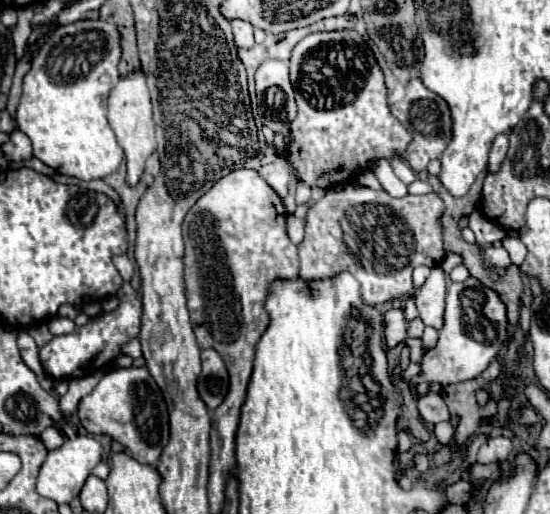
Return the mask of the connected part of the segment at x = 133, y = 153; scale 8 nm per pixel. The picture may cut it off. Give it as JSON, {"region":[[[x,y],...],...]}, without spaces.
{"region":[[[141,68],[129,72],[127,76],[121,76],[119,82],[115,84],[115,88],[109,92],[109,124],[117,136],[119,146],[125,152],[125,160],[127,160],[127,184],[137,184],[143,168],[145,168],[145,160],[149,158],[149,154],[155,150],[155,122],[153,122],[153,110],[151,110],[151,96],[149,96],[149,88],[145,84],[145,74]]]}

